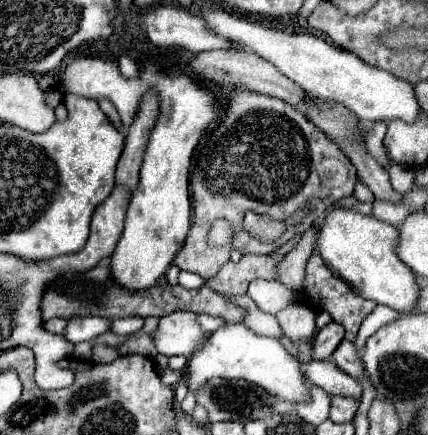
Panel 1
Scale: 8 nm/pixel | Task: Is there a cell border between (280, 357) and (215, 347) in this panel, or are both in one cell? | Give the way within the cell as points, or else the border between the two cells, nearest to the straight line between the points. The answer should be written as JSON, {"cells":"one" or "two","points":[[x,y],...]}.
{"cells":"one","points":[[245,351]]}

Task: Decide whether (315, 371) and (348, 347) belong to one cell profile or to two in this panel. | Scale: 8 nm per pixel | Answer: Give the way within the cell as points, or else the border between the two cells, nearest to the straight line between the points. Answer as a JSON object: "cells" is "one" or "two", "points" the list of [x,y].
{"cells":"two","points":[[330,359],[340,370],[349,374],[352,378],[358,379]]}

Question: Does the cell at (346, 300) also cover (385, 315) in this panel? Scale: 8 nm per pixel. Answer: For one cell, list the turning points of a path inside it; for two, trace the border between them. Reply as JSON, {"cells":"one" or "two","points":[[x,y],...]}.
{"cells":"two","points":[[374,310],[374,308],[378,306]]}

